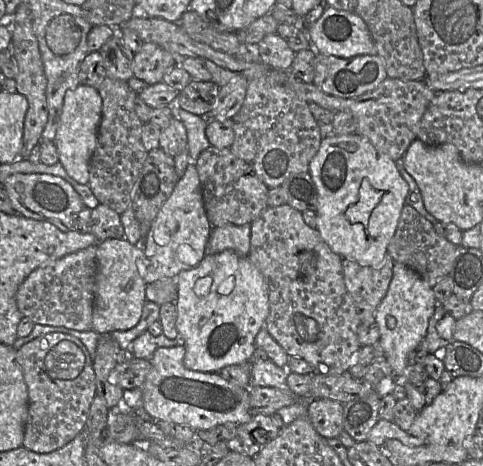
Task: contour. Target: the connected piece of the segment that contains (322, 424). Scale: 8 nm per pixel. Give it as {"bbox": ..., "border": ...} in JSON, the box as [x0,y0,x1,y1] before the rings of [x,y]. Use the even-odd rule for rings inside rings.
{"bbox":[307,399,343,438],"border":[[[331,399],[307,402],[307,417],[324,438],[338,438],[343,429],[343,404]]]}

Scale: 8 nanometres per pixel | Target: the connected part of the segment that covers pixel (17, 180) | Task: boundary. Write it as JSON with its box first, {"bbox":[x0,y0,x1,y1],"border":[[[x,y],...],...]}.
{"bbox":[1,173,85,232],"border":[[[16,173],[10,175],[1,186],[7,193],[15,213],[27,218],[50,222],[64,232],[74,230],[77,214],[85,206],[70,183],[51,174]]]}

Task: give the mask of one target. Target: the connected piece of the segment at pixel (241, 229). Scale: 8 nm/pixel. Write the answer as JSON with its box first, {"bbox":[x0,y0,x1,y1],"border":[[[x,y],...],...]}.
{"bbox":[206,224,251,256],"border":[[[251,224],[214,227],[206,246],[206,254],[233,250],[240,256],[248,256],[251,242]]]}

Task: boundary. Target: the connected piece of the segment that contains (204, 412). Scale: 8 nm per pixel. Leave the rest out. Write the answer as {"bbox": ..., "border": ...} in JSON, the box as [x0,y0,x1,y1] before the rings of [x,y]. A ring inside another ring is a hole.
{"bbox":[143,345,252,431],"border":[[[184,345],[160,347],[149,360],[151,369],[143,386],[143,407],[155,420],[170,421],[195,431],[208,430],[227,423],[242,424],[252,419],[249,388],[224,379],[218,372],[200,372],[184,366]]]}

